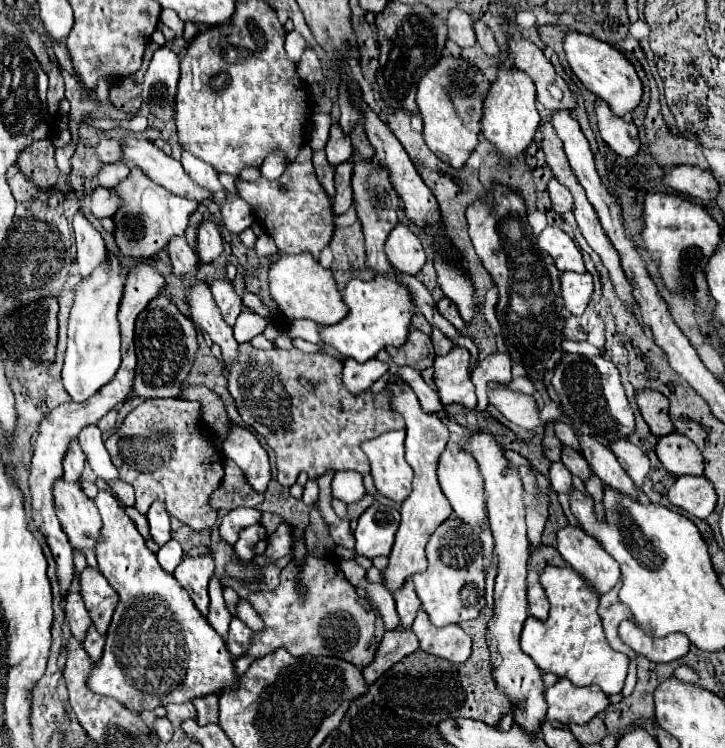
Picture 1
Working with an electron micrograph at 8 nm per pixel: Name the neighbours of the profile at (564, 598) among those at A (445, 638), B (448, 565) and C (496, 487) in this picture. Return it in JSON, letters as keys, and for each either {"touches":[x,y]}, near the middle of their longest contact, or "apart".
{"A":"apart","B":"apart","C":{"touches":[524,651]}}

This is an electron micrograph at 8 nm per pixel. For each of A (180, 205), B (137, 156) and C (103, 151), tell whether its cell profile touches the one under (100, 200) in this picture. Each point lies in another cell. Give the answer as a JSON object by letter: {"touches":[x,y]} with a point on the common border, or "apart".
{"A":{"touches":[119,199]},"B":"apart","C":"apart"}

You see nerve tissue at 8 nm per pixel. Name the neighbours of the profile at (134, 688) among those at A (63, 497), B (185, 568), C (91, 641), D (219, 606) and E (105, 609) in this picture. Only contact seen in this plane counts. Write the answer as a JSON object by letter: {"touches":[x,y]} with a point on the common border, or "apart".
{"A":{"touches":[100,520]},"B":{"touches":[188,595]},"C":{"touches":[102,651]},"D":{"touches":[214,628]},"E":{"touches":[117,597]}}

